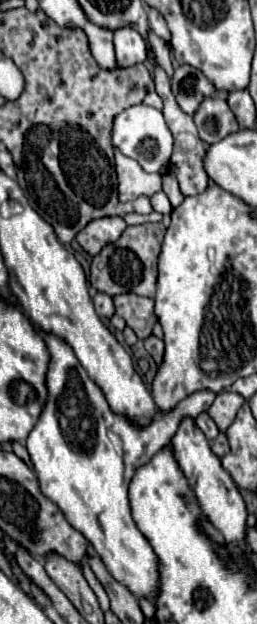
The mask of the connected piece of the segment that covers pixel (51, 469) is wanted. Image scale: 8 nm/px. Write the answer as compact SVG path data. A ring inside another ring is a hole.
M38 328L38 332L50 352L50 364L48 364L48 374L46 374L48 396L46 396L46 402L44 402L44 408L42 408L42 414L40 414L36 426L28 434L26 448L32 458L34 472L36 472L36 476L40 476L40 490L44 496L54 500L54 504L58 504L58 508L62 508L70 526L74 526L78 532L82 532L86 536L86 540L100 554L108 572L118 582L126 584L130 588L130 592L138 598L156 596L156 592L158 592L158 558L154 556L154 550L150 548L148 540L142 536L142 532L136 528L136 524L132 520L130 506L128 506L128 484L134 476L134 468L138 464L146 464L146 460L150 460L150 456L154 456L154 452L158 452L158 448L164 448L166 444L170 444L170 440L174 438L174 434L184 418L196 418L198 414L206 412L210 408L210 404L214 402L216 394L206 392L206 390L194 392L186 400L176 404L170 412L156 412L156 416L150 420L150 424L146 424L146 426L134 424L128 416L116 414L108 406L104 392L98 388L98 384L94 380L90 380L88 372L80 366L70 344L66 344L62 338L50 334L50 332L44 332L40 328Z

